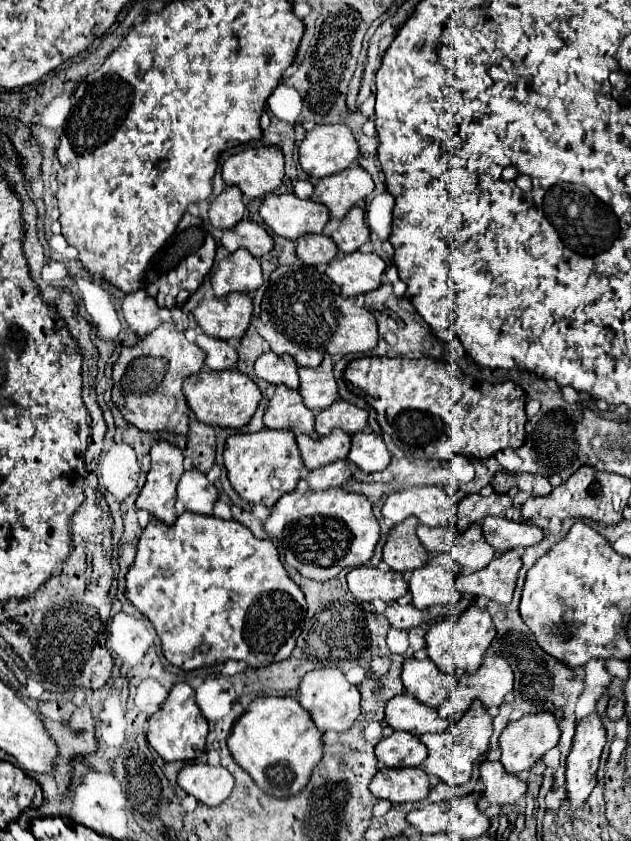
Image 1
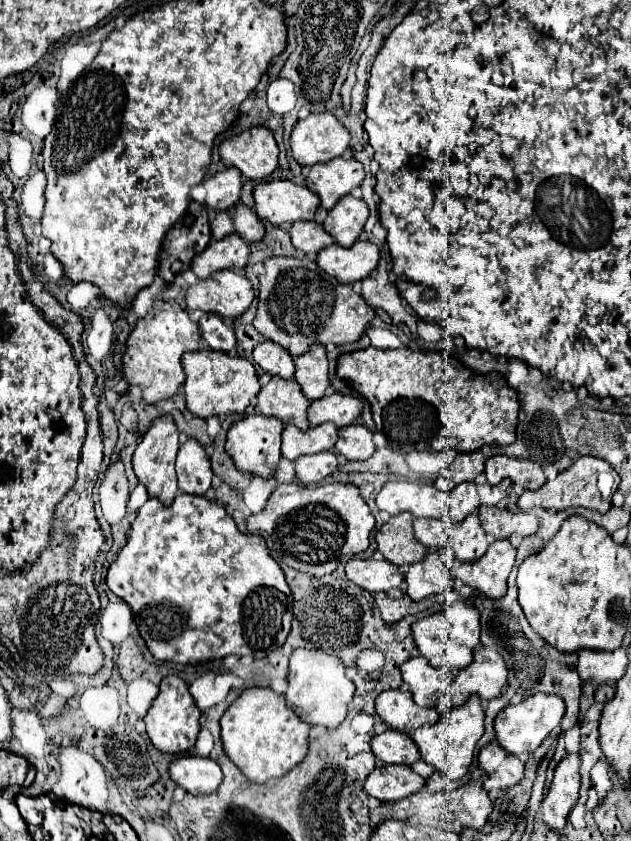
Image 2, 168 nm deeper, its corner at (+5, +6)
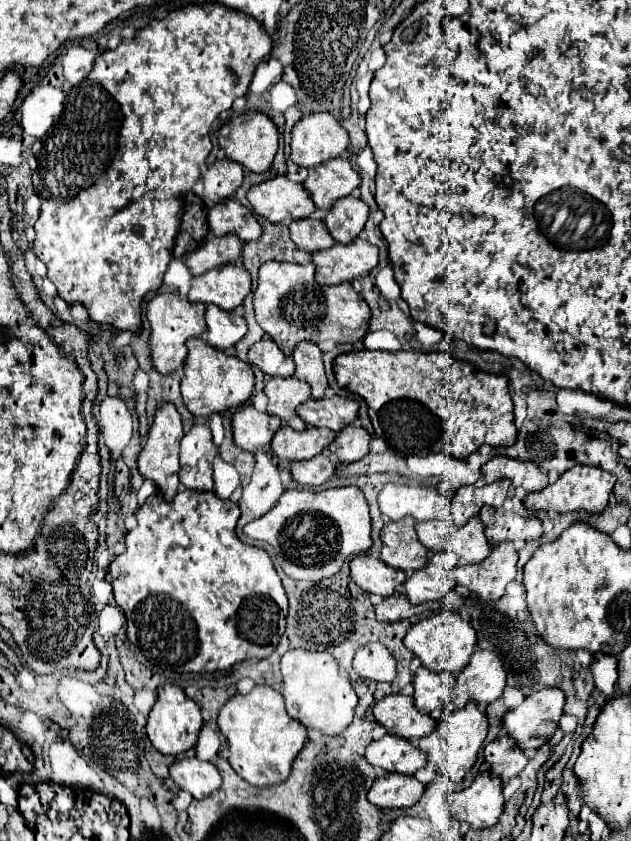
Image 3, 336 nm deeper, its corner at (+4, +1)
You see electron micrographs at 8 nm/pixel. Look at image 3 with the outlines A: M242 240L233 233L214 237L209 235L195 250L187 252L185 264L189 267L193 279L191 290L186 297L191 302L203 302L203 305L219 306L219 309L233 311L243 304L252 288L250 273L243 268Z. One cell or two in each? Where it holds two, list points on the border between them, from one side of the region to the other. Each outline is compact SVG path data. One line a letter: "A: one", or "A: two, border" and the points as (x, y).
A: two, border (240, 262), (230, 261), (194, 277)

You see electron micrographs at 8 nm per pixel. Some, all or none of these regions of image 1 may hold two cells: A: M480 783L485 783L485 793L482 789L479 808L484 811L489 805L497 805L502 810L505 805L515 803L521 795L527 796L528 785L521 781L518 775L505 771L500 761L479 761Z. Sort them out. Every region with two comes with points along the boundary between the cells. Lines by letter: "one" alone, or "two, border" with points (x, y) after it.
A: one

